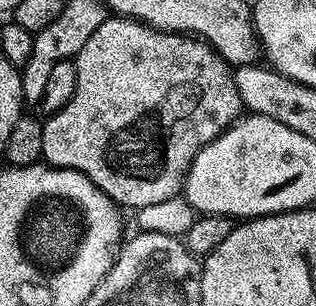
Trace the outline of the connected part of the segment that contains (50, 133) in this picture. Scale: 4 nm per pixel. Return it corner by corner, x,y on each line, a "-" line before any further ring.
106,18
94,34
82,46
80,53
74,57
78,70
78,82
74,86
74,94
62,110
51,113
43,121
42,130
42,160
43,163
54,168
69,168
81,172
98,186
121,209
137,210
151,206
154,203
165,202
177,195
184,187
184,176
188,168
194,162
200,148
205,148
215,136
220,135
241,115
242,105
240,95
236,90
236,80
233,69
226,61
216,53
209,44
193,36
185,36
175,32
162,32
158,28
150,28
147,24
141,24
139,20
131,18

